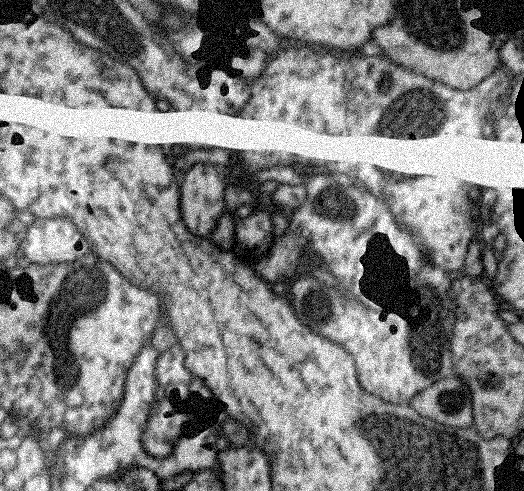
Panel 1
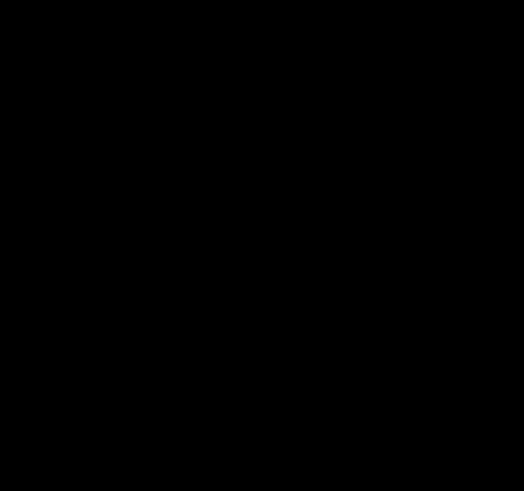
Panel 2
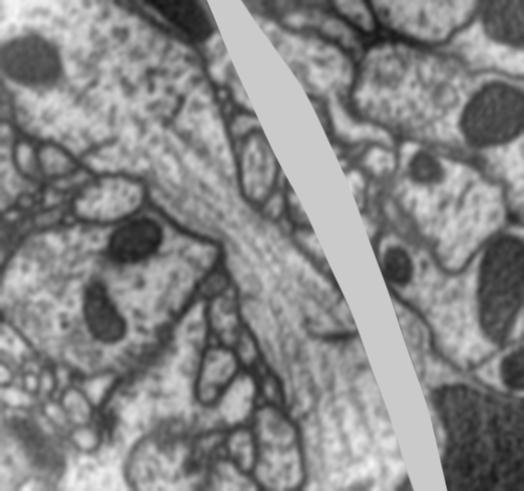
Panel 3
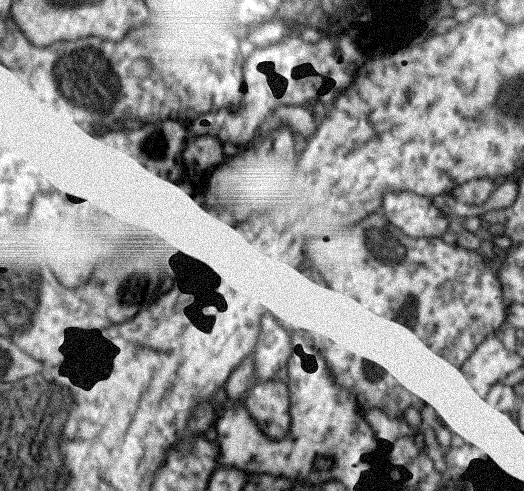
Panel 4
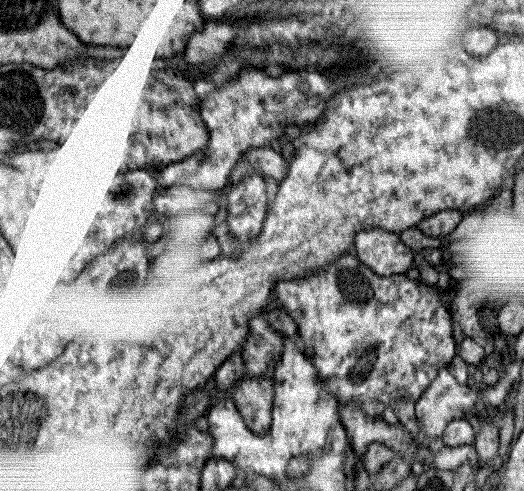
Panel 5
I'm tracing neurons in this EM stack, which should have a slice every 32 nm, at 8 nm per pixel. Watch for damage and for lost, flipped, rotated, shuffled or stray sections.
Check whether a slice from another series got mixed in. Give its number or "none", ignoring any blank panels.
none

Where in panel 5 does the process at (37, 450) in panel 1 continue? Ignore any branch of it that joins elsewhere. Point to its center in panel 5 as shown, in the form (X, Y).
(377, 455)

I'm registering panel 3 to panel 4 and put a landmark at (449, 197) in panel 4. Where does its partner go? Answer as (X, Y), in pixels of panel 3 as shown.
(80, 173)

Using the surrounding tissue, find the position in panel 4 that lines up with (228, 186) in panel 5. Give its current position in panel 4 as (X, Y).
(256, 141)

